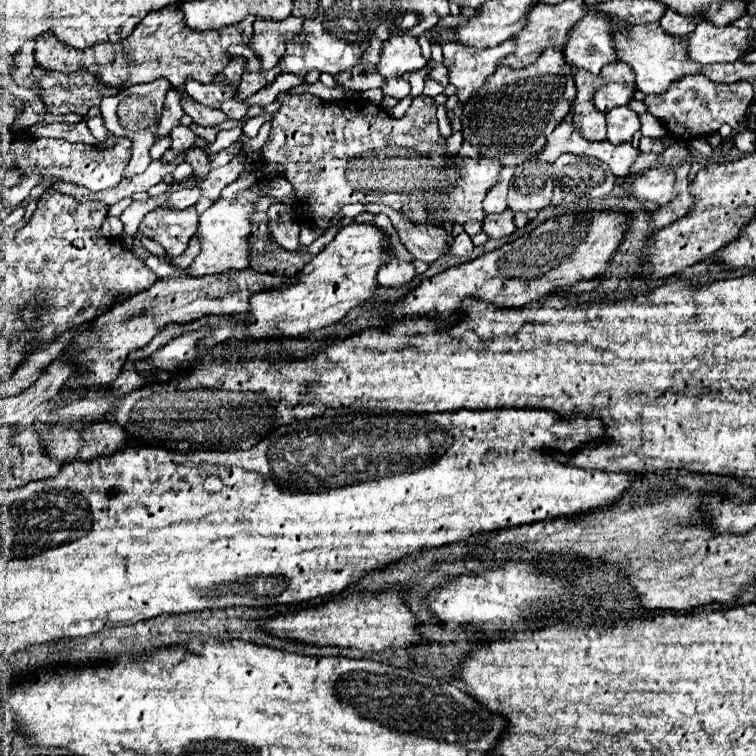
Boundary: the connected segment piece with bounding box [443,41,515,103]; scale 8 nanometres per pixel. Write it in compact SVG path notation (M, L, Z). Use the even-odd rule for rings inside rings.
M449 41L443 45L443 65L449 71L449 83L455 87L459 101L469 99L483 81L495 73L497 61L513 53L513 43L501 43L489 49L471 49L461 43Z

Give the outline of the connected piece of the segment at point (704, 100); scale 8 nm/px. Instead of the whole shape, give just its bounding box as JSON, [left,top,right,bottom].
[643,75,755,141]

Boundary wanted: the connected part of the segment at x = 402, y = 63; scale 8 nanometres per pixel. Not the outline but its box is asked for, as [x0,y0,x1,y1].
[377,35,427,77]

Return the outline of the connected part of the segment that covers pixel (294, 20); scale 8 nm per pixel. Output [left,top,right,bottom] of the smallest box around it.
[249,17,303,69]

